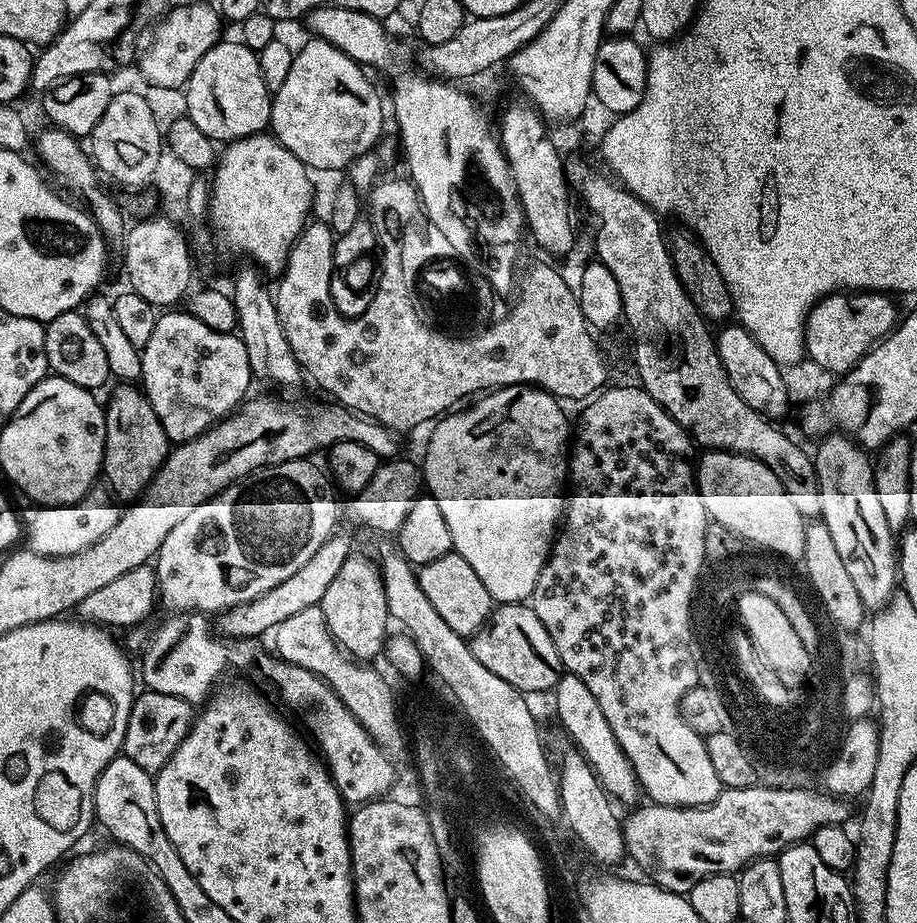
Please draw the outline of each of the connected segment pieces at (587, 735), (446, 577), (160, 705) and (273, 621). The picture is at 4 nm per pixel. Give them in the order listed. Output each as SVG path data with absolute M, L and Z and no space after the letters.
M561 675L554 689L556 696L556 716L565 728L567 735L580 752L588 759L600 784L608 791L613 801L620 800L627 806L632 806L641 799L642 789L622 746L618 746L618 738L614 738L614 730L610 730L610 722L606 722L606 714L602 714L602 706L598 706L598 698L590 694L586 682L577 676Z
M455 550L447 552L442 558L438 558L429 564L421 564L418 568L422 594L438 610L438 615L446 621L446 626L454 630L454 634L471 638L487 622L489 614L494 607L494 601L490 590L482 586L482 578L474 574L470 562L462 558Z
M147 690L141 693L132 702L122 755L142 766L142 770L155 774L162 770L162 766L166 766L166 762L170 762L174 750L182 746L186 734L192 729L194 706L182 698L174 698L174 694L158 694Z
M343 530L337 531L325 542L322 550L318 550L318 554L314 554L314 558L310 558L310 562L306 562L306 566L302 566L294 574L290 574L290 578L286 578L286 582L278 582L278 586L274 586L274 590L266 590L266 594L254 598L249 604L239 604L219 613L214 620L219 635L232 642L252 640L257 638L256 636L262 635L263 632L271 633L278 626L278 622L286 622L286 618L299 614L301 610L310 610L310 606L320 604L322 594L326 594L330 581L338 575L338 570L342 570L342 562L346 562L349 554L347 534Z

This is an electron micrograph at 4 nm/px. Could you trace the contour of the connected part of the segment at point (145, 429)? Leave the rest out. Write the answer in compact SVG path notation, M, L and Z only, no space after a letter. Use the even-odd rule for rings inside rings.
M132 382L116 387L120 388L114 389L108 404L106 400L103 405L106 434L102 476L108 479L107 487L117 501L132 502L156 477L170 451L170 441L166 430L162 430L162 422L158 422L158 414L154 414L154 406L150 406L143 391Z

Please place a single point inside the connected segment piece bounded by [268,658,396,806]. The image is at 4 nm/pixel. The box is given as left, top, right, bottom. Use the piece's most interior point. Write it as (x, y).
(362, 771)

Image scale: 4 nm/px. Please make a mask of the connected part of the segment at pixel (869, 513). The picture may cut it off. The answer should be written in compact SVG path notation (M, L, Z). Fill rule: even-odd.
M828 434L814 451L816 477L820 487L819 519L830 530L830 538L834 542L842 563L850 574L851 581L857 591L857 601L865 609L879 610L887 604L888 599L898 588L898 544L890 526L886 526L886 513L882 511L878 499L878 490L874 490L874 467L869 453L861 448L850 436L843 434Z

